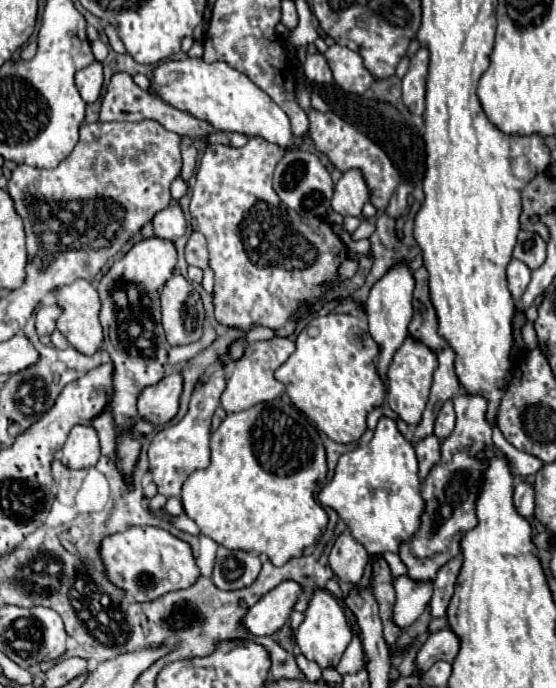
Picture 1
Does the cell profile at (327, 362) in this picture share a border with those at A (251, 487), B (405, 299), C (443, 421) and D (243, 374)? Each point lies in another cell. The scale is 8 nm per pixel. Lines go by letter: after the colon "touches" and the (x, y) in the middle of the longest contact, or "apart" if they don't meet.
A: touches (302, 412)
B: touches (378, 348)
C: apart
D: touches (282, 364)

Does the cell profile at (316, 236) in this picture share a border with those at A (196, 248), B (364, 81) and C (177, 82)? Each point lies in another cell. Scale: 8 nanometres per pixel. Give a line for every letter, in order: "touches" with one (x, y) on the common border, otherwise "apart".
A: touches (206, 244)
B: apart
C: touches (268, 141)

